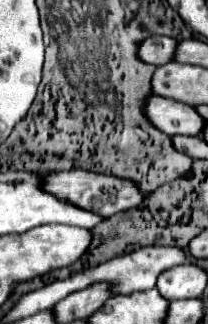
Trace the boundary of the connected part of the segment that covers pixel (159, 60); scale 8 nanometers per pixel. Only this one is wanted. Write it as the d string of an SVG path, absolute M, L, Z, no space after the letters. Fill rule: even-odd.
M151 37L145 39L139 49L137 49L137 57L143 63L151 63L151 65L165 65L173 59L173 47L177 45L175 39L169 37Z

